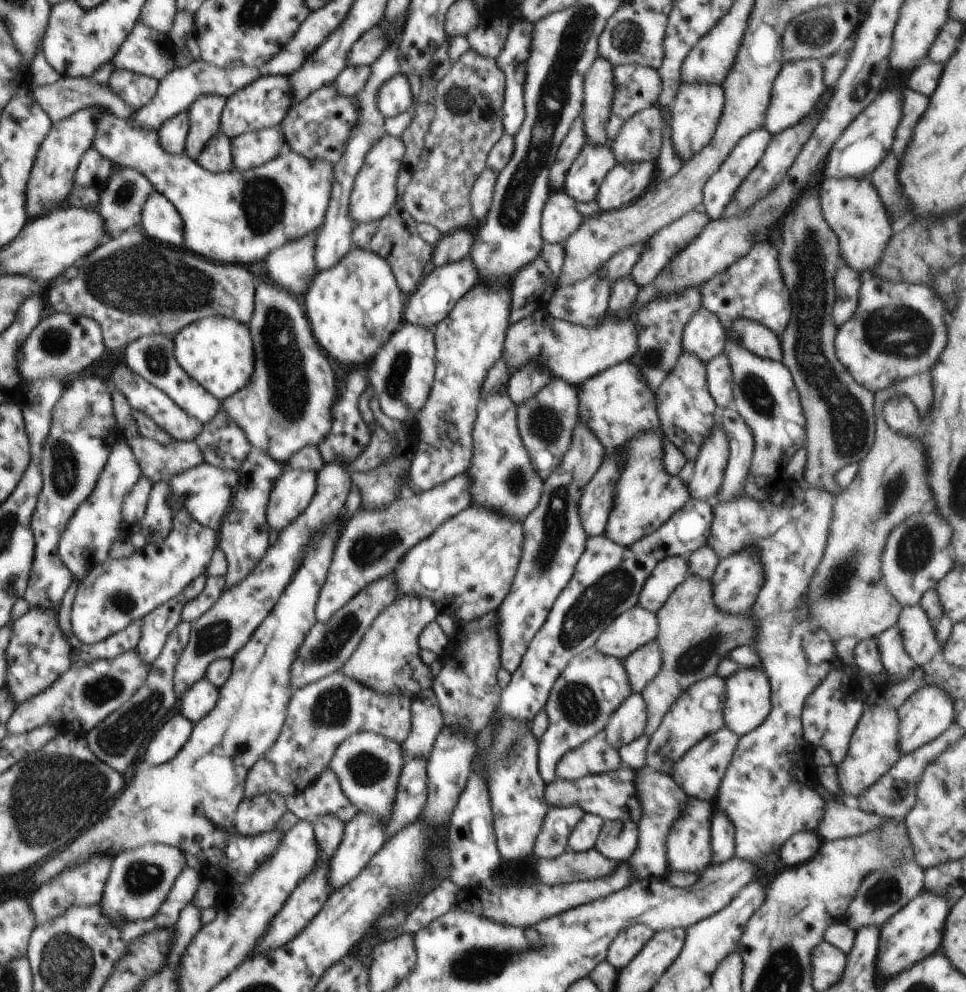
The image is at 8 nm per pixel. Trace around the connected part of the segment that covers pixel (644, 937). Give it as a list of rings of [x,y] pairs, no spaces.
[[[645,924],[628,925],[628,928],[617,934],[608,950],[608,962],[617,970],[628,966],[629,962],[644,948],[654,936],[654,931]]]

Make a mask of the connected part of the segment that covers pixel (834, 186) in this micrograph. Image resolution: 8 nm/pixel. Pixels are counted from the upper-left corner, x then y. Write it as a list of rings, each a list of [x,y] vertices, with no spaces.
[[[826,178],[820,186],[820,204],[828,226],[836,232],[840,240],[840,254],[846,260],[846,264],[860,272],[872,270],[880,262],[880,256],[892,236],[890,220],[884,212],[884,206],[872,182],[856,178],[844,178],[844,180]]]

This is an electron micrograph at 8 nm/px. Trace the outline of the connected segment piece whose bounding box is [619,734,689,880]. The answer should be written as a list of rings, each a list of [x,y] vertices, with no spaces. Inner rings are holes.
[[[645,734],[633,740],[630,744],[619,749],[622,765],[637,769],[637,795],[643,806],[643,818],[637,823],[639,828],[639,846],[629,858],[628,864],[632,874],[638,880],[662,878],[668,870],[667,838],[668,832],[681,817],[680,810],[684,811],[684,804],[689,802],[688,794],[667,773],[653,771],[647,766],[646,755],[649,745],[649,736]]]

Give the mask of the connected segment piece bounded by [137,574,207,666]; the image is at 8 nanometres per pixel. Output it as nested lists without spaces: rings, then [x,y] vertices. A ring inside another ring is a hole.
[[[201,574],[188,586],[185,586],[180,594],[157,606],[141,618],[143,624],[137,651],[140,653],[141,659],[149,666],[162,652],[166,641],[169,639],[169,634],[182,621],[183,606],[201,593],[201,590],[205,587],[206,579],[206,574]]]

